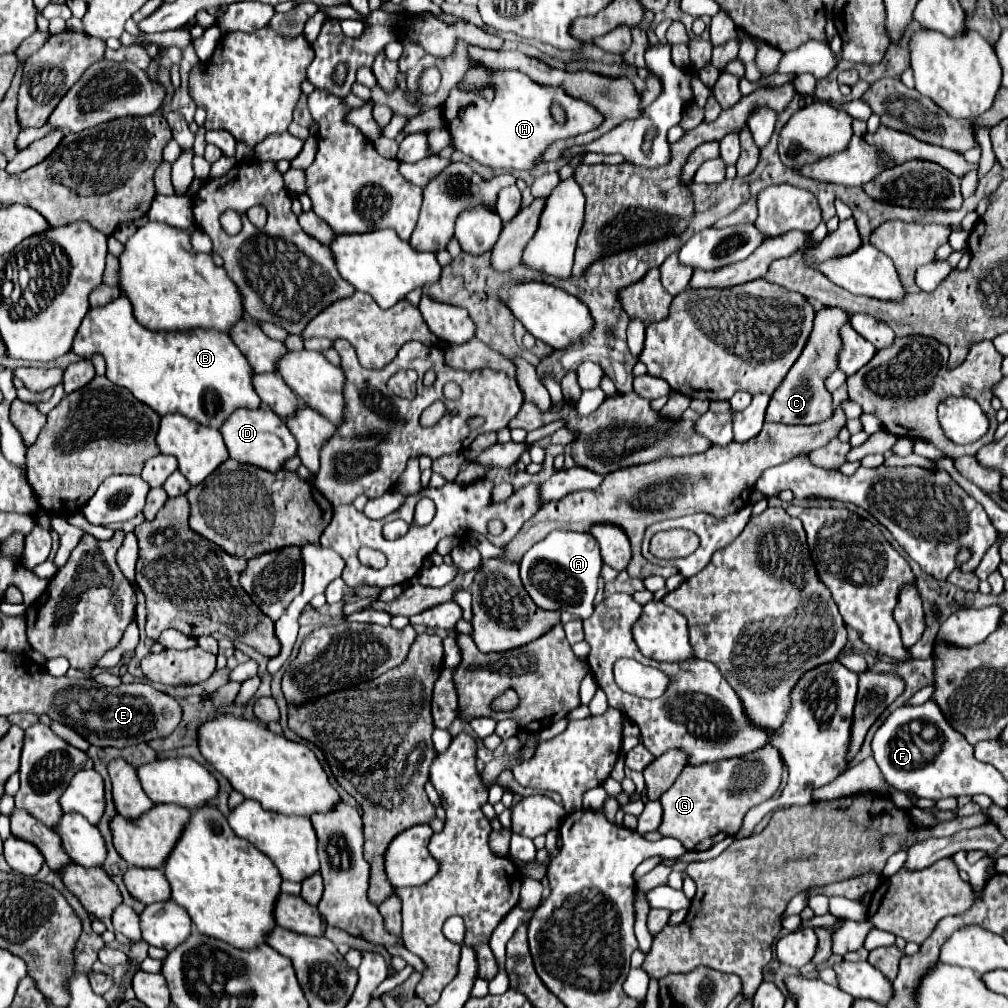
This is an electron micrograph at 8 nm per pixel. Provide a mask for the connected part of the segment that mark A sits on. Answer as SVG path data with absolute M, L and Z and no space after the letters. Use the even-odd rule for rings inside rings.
M554 531L544 541L532 545L520 563L520 577L534 599L534 603L542 609L560 609L568 611L580 619L588 619L594 611L594 595L596 595L596 581L602 569L602 555L596 539L588 533L576 531ZM538 563L552 563L554 569L534 569Z

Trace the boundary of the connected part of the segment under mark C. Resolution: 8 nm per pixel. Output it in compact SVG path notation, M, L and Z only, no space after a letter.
M828 307L828 309L816 313L812 337L810 337L806 349L802 351L802 355L798 357L798 361L794 363L794 367L788 371L782 385L774 391L770 405L766 409L766 421L784 423L784 425L814 425L814 423L820 423L820 421L826 421L832 417L832 413L834 413L832 397L822 383L838 367L836 357L842 347L838 331L840 331L840 325L844 325L846 321L848 321L848 315L836 307Z

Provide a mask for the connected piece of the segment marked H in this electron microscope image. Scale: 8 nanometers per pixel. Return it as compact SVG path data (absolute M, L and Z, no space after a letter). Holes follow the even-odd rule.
M476 67L466 71L466 81L478 83L478 87L494 83L496 97L492 103L486 103L486 99L476 91L460 91L458 87L450 91L448 99L444 101L444 119L452 139L450 145L476 159L478 163L494 169L532 169L536 159L554 139L588 133L596 129L604 119L592 105L568 97L564 89L538 85L528 75L518 71L488 73ZM552 105L560 105L564 109L566 121L562 125L552 117Z

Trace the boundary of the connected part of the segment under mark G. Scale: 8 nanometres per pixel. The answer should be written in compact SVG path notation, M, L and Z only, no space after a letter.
M760 747L758 751L752 751L752 755L734 757L734 759L720 759L718 763L702 763L698 767L686 765L684 771L678 775L674 785L660 797L664 817L658 827L662 837L674 837L682 841L682 845L688 851L708 851L712 845L726 837L734 837L742 829L744 815L760 805L762 801L770 799L782 781L782 759L774 747Z

